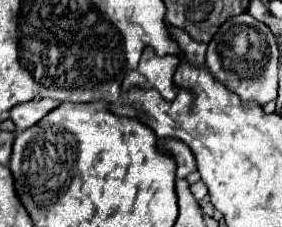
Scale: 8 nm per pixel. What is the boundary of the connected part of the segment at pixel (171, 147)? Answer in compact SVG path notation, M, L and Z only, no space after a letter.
M166 140L164 142L166 150L176 158L178 162L178 170L176 170L176 176L178 178L186 178L190 172L196 172L196 158L192 154L192 150L182 142L182 140Z

